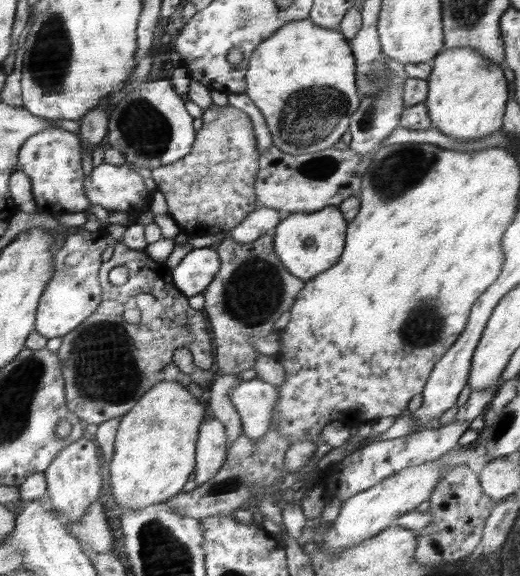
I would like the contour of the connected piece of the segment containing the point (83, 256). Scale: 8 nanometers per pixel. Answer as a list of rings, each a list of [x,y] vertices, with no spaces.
[[[78,226],[76,233],[70,233],[58,253],[52,256],[54,274],[46,285],[38,301],[34,333],[40,333],[48,339],[62,337],[78,327],[86,318],[90,318],[100,303],[100,281],[98,269],[102,265],[102,251],[116,241],[110,237],[106,226],[100,230],[89,231]]]

